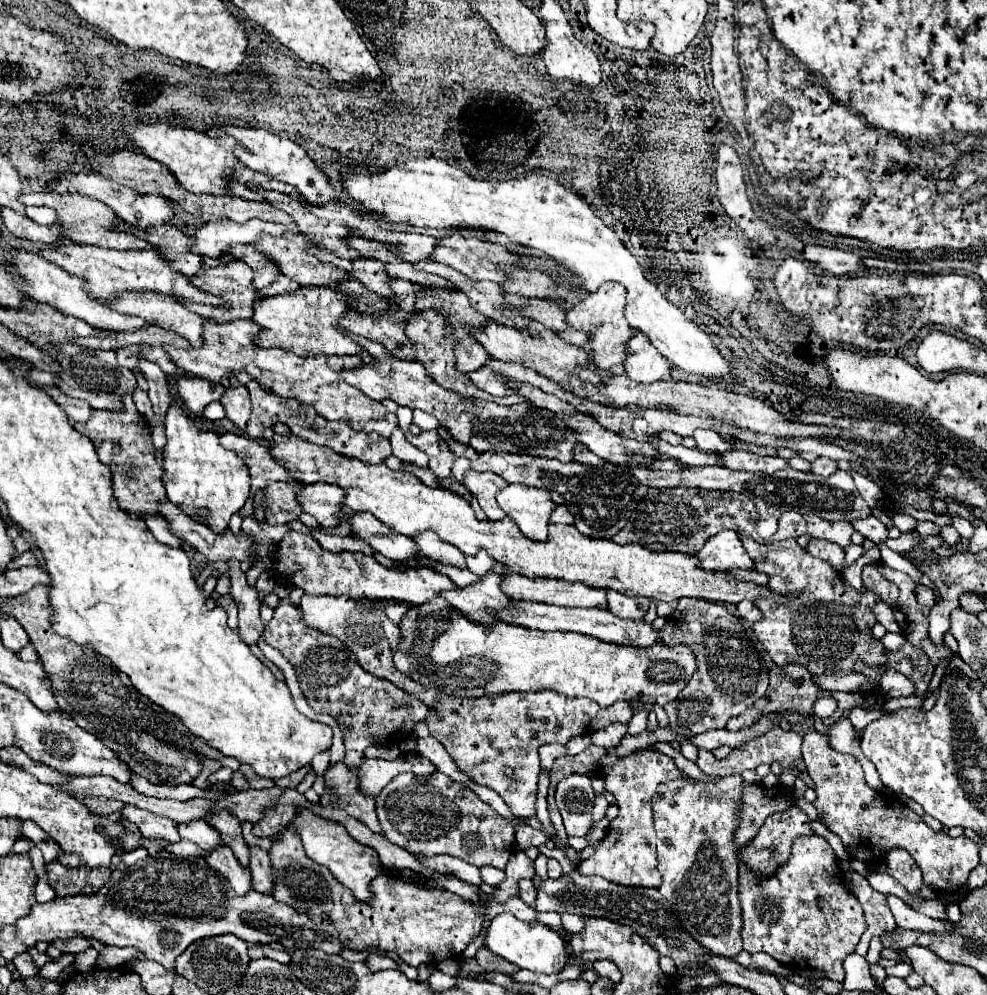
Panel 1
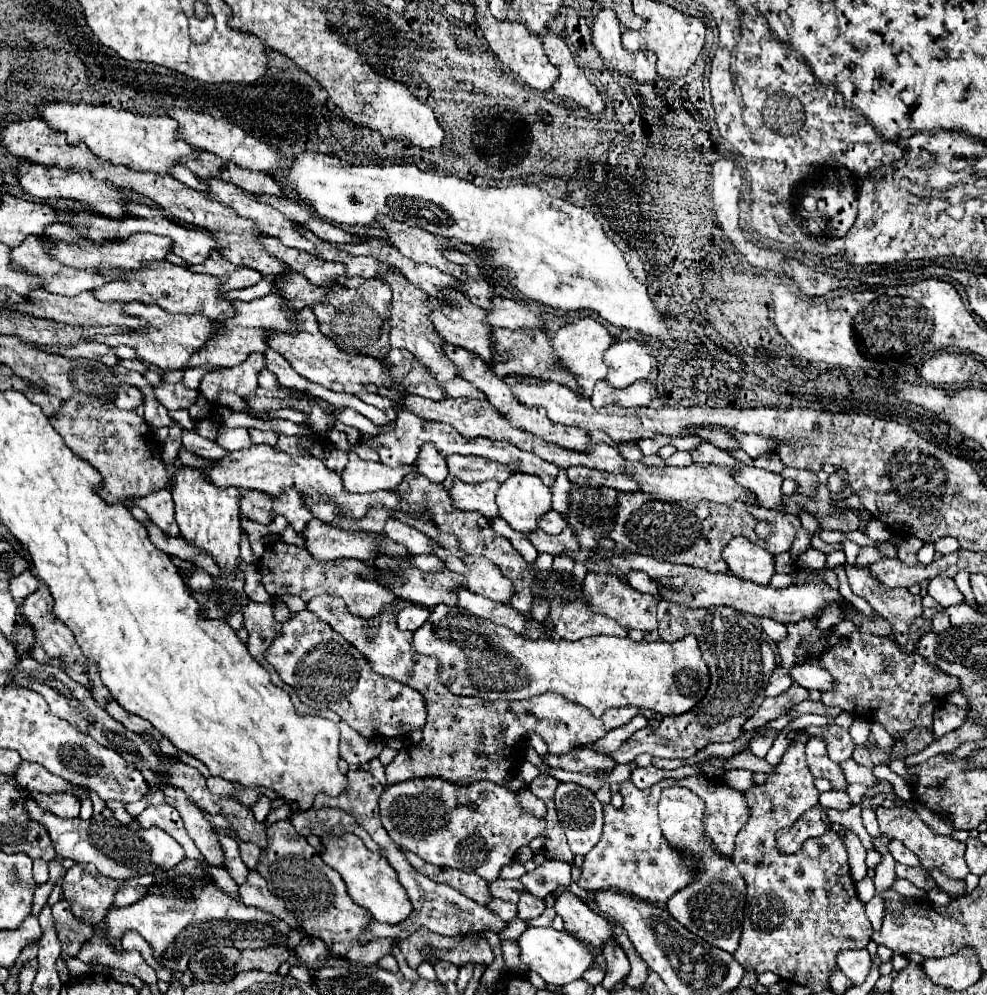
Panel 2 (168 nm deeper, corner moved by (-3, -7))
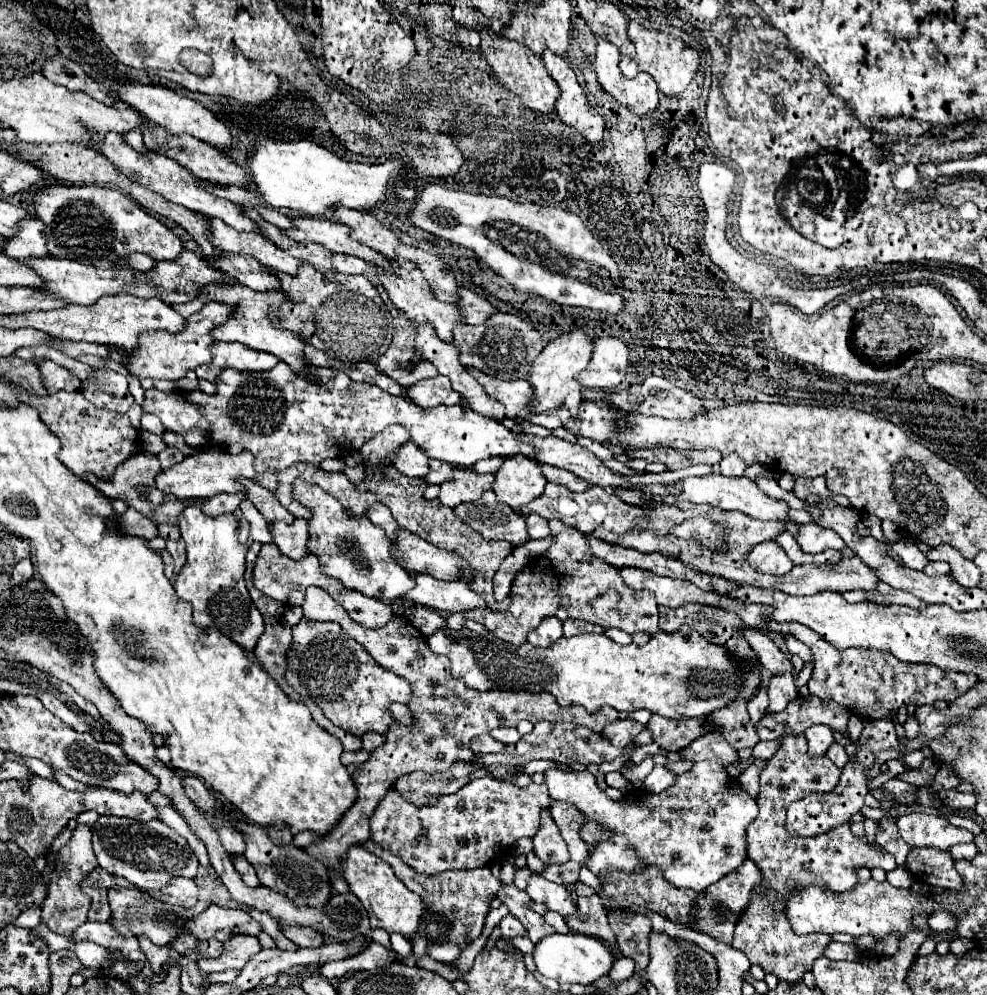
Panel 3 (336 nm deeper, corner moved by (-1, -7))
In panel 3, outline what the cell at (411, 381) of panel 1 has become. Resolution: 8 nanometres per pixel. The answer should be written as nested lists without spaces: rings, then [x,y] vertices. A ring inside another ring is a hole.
[[[212,282],[204,288],[200,288],[198,298],[206,300],[206,302],[220,302],[220,304],[228,304],[232,306],[232,314],[230,318],[216,326],[212,330],[214,340],[224,340],[224,342],[242,342],[254,350],[262,350],[262,352],[270,352],[274,356],[278,356],[282,362],[286,362],[288,366],[292,366],[292,370],[296,370],[298,374],[308,374],[308,370],[312,370],[312,366],[308,366],[302,358],[304,346],[306,342],[300,340],[296,334],[288,332],[288,330],[280,330],[272,326],[272,320],[268,318],[268,310],[282,306],[288,302],[288,298],[284,298],[284,292],[280,290],[266,290],[266,292],[256,292],[240,282]]]

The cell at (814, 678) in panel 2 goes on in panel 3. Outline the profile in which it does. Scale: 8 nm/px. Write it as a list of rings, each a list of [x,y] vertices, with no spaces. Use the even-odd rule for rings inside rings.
[[[746,628],[740,634],[744,634],[748,644],[756,652],[756,658],[758,658],[762,668],[770,670],[772,674],[794,672],[794,666],[790,664],[790,660],[784,656],[784,652],[766,634],[762,634],[762,632],[754,630],[754,628]]]

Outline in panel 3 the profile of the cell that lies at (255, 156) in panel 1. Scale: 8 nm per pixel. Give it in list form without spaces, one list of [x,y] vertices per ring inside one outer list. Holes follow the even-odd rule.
[[[118,84],[112,90],[120,96],[122,102],[132,106],[134,110],[140,110],[140,114],[144,114],[150,122],[164,126],[166,130],[170,130],[174,134],[190,134],[190,136],[194,136],[206,144],[212,144],[214,148],[220,148],[220,150],[230,146],[230,142],[234,140],[228,126],[224,126],[220,120],[216,120],[216,116],[210,110],[206,110],[202,104],[198,104],[186,96],[172,92],[170,88],[152,86],[152,84]]]

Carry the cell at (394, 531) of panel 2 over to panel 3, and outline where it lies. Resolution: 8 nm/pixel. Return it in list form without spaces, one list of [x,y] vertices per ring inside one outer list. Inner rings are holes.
[[[372,504],[370,508],[368,508],[368,512],[366,512],[366,518],[370,520],[370,522],[374,522],[376,526],[380,526],[384,532],[386,532],[386,536],[388,538],[396,538],[396,530],[398,530],[398,526],[396,526],[396,520],[392,518],[392,512],[384,506],[384,504]]]

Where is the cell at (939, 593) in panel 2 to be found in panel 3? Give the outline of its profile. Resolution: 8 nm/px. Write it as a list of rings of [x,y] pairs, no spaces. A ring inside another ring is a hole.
[[[928,562],[922,572],[928,576],[942,576],[942,574],[948,574],[948,564],[946,562]]]

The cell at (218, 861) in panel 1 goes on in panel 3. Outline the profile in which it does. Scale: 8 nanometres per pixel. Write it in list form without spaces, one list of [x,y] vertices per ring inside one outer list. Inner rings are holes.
[[[282,926],[282,930],[284,930],[284,936],[288,940],[292,940],[300,948],[320,948],[326,942],[322,934],[316,934],[316,930],[304,930],[302,926],[300,928],[296,926],[292,930],[288,930],[286,926]]]

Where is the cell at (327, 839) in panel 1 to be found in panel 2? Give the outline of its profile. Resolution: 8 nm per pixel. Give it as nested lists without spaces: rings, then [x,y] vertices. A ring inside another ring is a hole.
[[[324,834],[324,836],[320,836],[320,842],[322,842],[322,854],[320,854],[322,860],[342,876],[350,898],[358,906],[364,906],[366,910],[370,910],[378,922],[398,924],[410,914],[412,906],[410,906],[408,894],[402,888],[402,884],[398,882],[394,868],[386,862],[386,858],[382,854],[368,850],[364,846],[364,842],[354,834],[344,834],[344,836]]]

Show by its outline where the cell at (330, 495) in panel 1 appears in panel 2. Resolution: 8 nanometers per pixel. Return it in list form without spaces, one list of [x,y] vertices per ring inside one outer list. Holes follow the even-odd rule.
[[[290,490],[288,494],[274,498],[274,512],[286,516],[290,526],[300,534],[306,530],[308,522],[314,518],[310,508],[306,506],[304,494],[300,494],[298,490]]]

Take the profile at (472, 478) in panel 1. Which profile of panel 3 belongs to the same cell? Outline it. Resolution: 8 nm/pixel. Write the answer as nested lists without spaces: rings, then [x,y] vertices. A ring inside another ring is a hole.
[[[456,468],[454,478],[440,486],[438,500],[444,506],[454,508],[460,502],[472,502],[480,498],[482,492],[492,490],[492,482],[494,474],[478,474],[472,468]]]

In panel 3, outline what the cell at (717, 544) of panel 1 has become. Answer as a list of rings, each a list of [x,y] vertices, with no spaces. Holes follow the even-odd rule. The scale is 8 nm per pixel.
[[[774,540],[756,544],[748,554],[748,562],[754,570],[770,572],[776,576],[784,576],[786,572],[790,572],[794,568],[794,562],[788,558],[788,554],[782,550],[782,546],[778,546]]]

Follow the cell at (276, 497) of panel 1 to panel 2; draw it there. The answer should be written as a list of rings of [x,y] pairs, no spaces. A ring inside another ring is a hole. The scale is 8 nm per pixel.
[[[242,490],[242,510],[240,514],[248,516],[250,520],[268,526],[274,520],[274,510],[272,510],[272,496],[266,492],[250,492]]]

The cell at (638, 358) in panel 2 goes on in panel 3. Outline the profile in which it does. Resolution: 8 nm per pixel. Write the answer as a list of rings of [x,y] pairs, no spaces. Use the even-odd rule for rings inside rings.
[[[594,338],[592,358],[576,376],[584,388],[616,388],[630,366],[630,350],[618,338]]]

